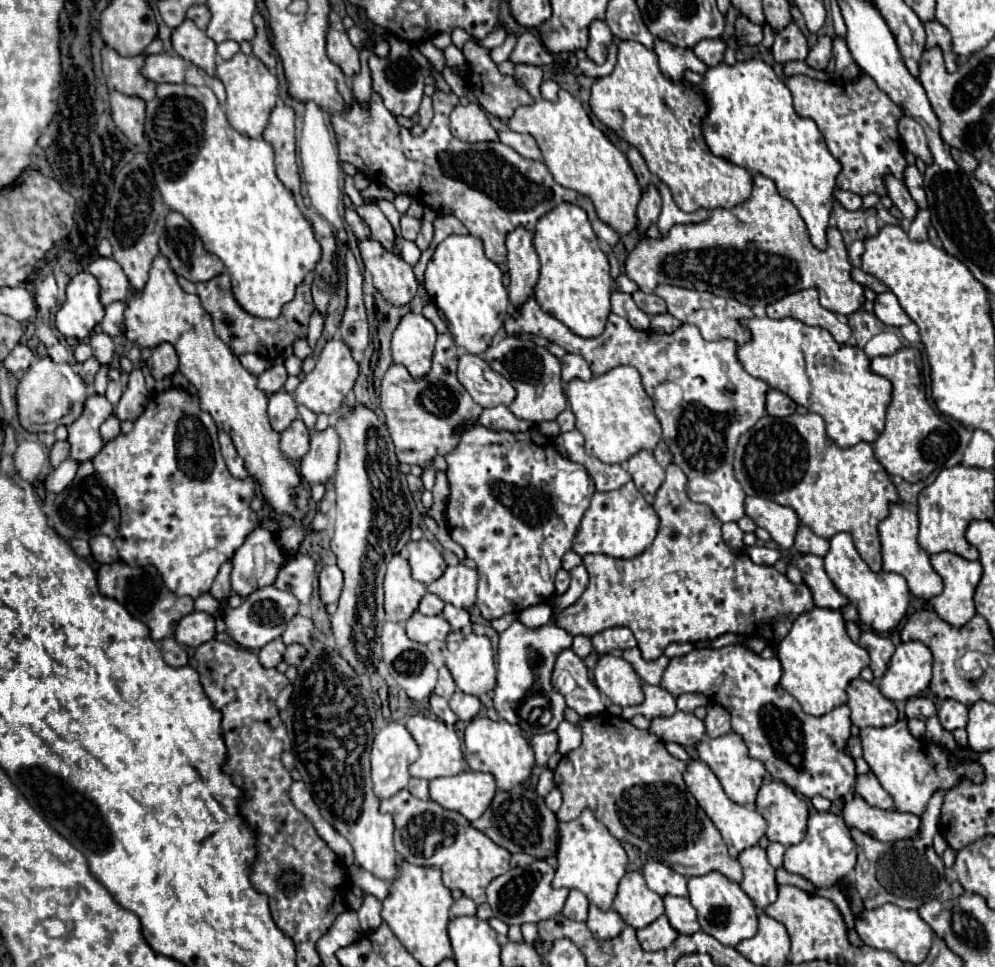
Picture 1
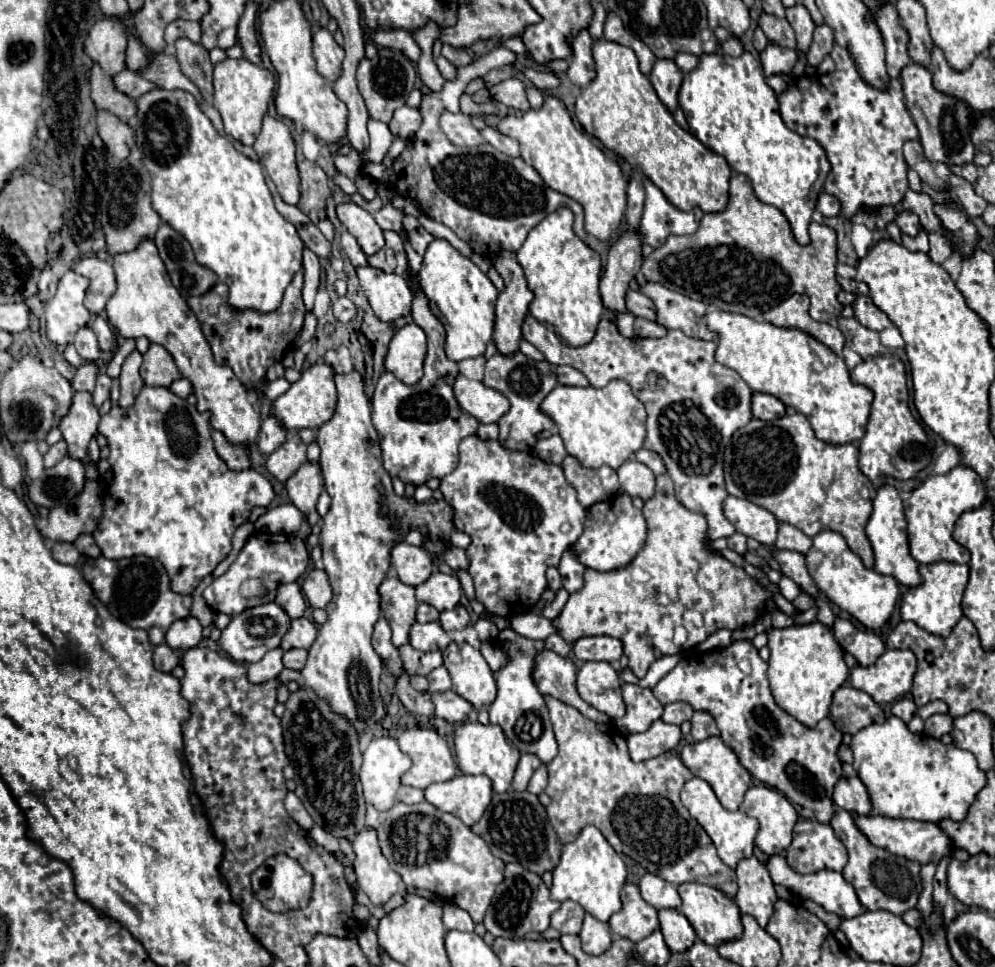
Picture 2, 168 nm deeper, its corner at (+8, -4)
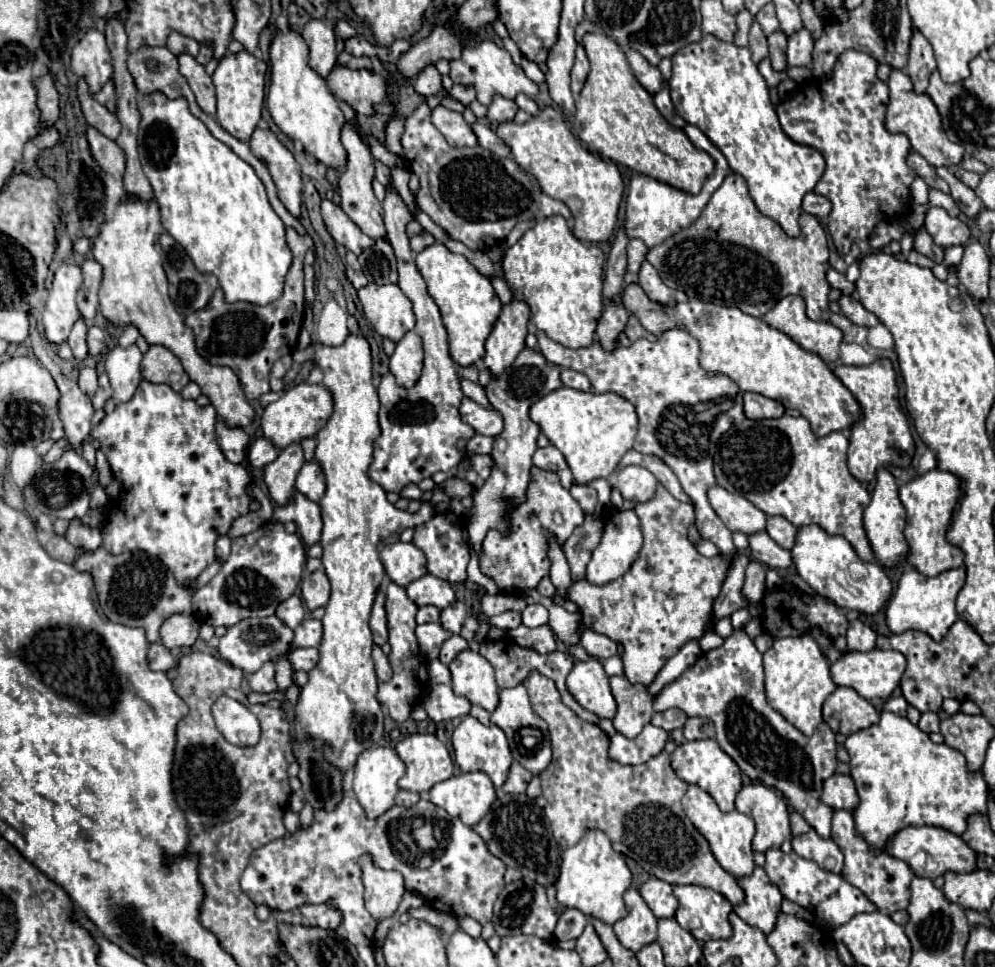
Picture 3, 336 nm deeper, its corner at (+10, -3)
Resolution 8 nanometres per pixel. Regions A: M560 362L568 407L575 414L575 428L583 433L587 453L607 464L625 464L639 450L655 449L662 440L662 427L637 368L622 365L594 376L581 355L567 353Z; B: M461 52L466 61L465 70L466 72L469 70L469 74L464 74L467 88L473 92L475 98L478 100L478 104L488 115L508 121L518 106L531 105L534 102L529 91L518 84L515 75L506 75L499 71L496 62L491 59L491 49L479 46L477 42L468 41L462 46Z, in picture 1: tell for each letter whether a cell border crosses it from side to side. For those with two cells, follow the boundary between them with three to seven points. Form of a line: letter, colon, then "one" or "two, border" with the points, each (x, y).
A: two, border (594, 377), (586, 380), (574, 378), (565, 384)
B: one

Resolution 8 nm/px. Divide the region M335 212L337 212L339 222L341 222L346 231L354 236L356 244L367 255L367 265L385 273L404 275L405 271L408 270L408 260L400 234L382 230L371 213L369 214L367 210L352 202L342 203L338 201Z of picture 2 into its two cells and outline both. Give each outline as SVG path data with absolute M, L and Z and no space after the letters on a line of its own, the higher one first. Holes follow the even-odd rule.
M337 202L335 212L346 231L350 232L356 244L365 255L376 254L385 245L384 230L379 227L371 213L352 202Z
M384 231L385 245L376 254L367 256L367 265L379 271L404 275L408 270L408 260L401 235L393 231Z

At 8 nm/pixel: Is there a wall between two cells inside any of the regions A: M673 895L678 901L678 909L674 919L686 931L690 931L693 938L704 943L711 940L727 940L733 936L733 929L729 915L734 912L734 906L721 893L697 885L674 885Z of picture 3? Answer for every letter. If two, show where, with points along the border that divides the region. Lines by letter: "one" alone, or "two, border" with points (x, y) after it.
A: one

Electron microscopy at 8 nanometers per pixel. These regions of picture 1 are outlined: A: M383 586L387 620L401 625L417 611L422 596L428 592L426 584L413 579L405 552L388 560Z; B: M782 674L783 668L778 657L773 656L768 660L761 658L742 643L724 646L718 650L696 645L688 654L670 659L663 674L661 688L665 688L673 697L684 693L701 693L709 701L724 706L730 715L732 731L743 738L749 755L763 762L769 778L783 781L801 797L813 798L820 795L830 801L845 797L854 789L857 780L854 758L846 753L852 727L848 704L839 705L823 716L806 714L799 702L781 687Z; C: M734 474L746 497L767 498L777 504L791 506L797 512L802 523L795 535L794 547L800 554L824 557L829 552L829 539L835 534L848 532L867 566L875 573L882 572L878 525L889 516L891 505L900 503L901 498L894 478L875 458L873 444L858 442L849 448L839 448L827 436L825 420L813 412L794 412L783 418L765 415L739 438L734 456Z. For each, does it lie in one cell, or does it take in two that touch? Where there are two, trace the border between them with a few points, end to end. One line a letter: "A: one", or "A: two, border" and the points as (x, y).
A: one
B: one
C: two, border (802, 523), (815, 533), (828, 540)

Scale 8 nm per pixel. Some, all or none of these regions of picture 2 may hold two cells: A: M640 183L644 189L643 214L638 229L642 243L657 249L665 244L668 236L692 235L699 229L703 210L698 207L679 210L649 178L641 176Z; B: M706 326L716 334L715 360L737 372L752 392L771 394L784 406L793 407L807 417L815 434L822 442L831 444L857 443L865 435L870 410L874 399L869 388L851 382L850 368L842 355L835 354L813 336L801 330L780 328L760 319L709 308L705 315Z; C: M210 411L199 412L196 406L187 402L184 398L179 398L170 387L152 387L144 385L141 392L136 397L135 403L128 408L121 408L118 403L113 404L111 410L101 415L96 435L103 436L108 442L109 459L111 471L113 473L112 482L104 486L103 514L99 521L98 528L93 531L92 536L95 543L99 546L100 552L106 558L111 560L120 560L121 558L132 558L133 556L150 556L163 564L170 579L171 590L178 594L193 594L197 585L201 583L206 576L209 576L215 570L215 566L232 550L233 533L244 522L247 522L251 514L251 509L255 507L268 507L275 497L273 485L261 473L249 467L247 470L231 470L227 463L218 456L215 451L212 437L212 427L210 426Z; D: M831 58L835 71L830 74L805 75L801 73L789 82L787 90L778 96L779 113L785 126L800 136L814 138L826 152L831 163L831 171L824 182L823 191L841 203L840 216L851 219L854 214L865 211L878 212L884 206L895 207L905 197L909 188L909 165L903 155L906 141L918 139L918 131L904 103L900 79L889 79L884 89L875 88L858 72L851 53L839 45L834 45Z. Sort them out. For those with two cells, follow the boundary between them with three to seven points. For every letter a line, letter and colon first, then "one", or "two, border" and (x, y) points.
A: one
B: one
C: one
D: one

